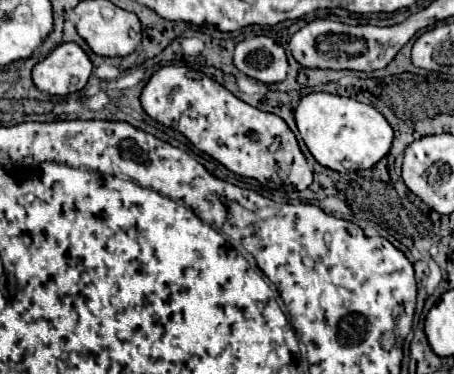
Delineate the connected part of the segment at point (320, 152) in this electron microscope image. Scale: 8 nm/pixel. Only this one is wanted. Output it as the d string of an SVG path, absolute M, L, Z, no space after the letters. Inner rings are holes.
M313 92L303 96L295 110L295 122L315 160L337 172L373 168L389 152L393 142L393 128L377 108L335 94Z

